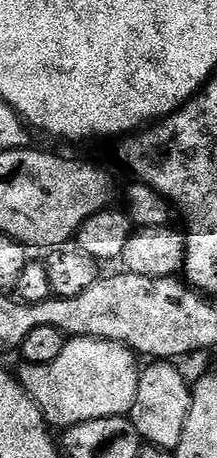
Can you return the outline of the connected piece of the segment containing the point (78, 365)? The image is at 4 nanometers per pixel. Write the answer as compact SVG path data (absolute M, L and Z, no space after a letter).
M74 337L64 345L64 353L60 353L56 361L48 365L26 363L16 378L42 410L51 428L69 429L84 421L129 416L138 388L140 363L137 361L135 352L129 347L110 339Z

